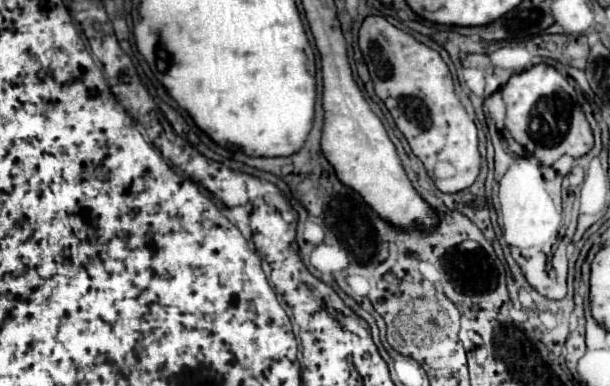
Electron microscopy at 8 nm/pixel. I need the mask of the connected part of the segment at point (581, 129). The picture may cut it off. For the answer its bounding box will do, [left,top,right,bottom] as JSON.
[502,65,594,165]

